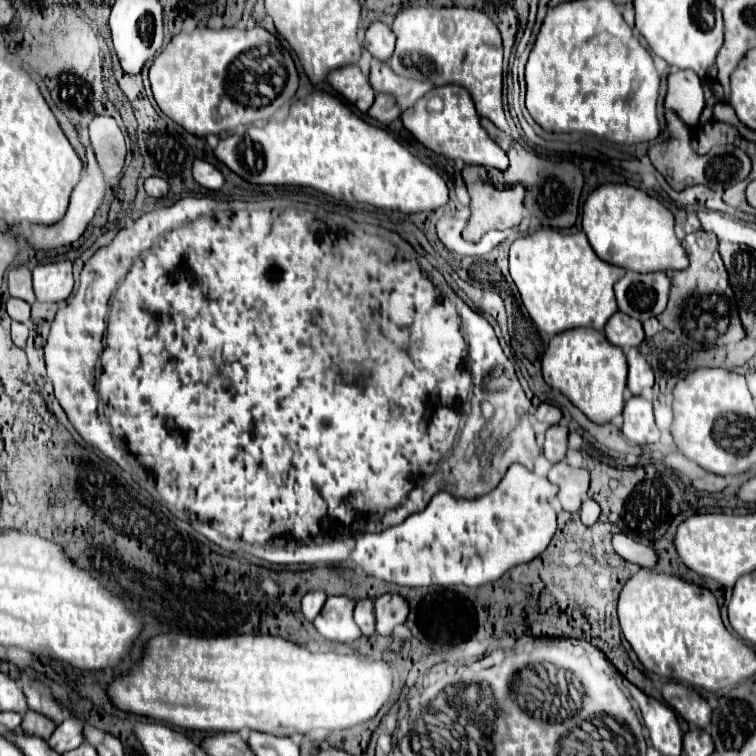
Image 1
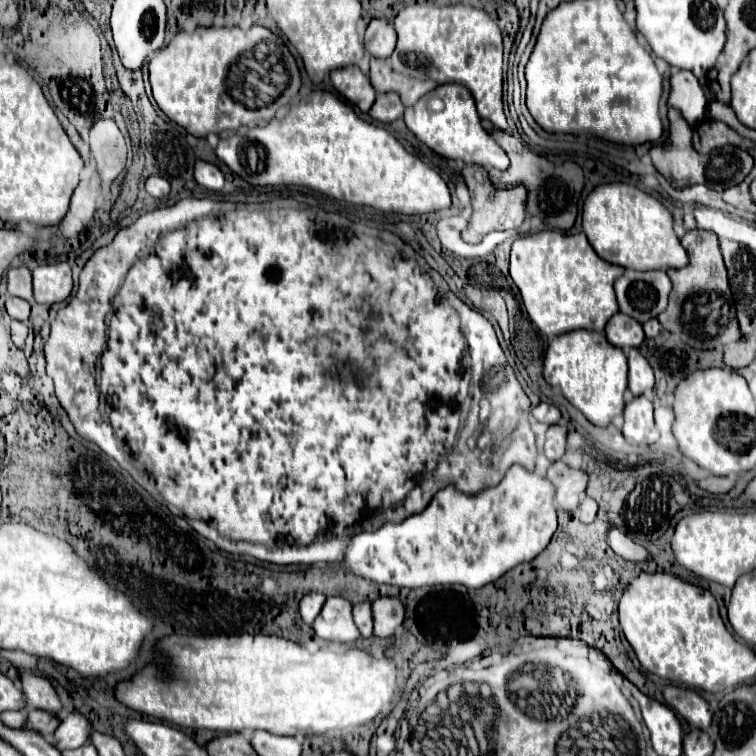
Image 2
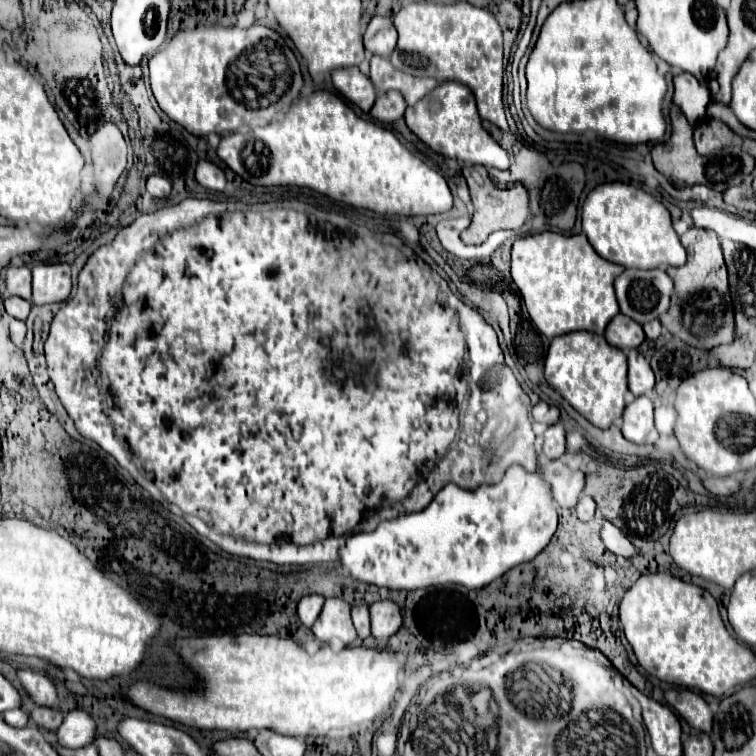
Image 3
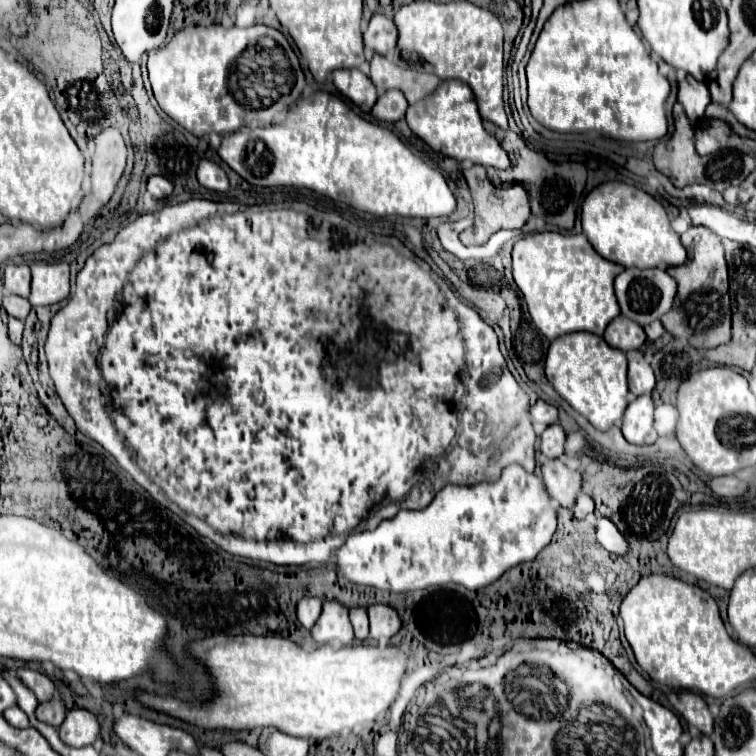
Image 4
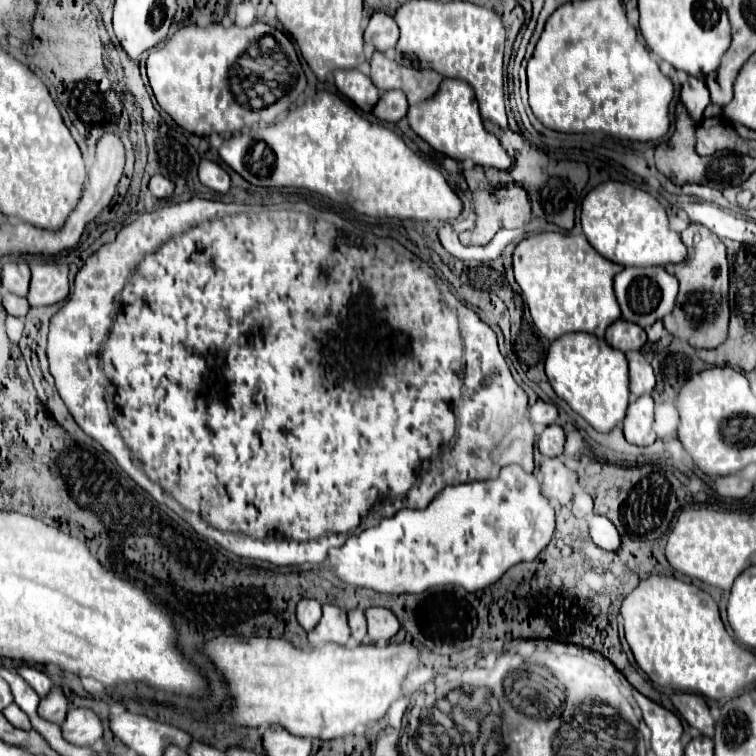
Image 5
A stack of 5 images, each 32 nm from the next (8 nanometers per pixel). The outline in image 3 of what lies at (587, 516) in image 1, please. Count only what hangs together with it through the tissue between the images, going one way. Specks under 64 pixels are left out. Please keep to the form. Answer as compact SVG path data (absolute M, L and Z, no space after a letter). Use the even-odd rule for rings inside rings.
M582 496L578 506L576 506L576 512L578 512L578 518L588 522L594 518L594 512L596 512L596 502L590 498L590 496Z

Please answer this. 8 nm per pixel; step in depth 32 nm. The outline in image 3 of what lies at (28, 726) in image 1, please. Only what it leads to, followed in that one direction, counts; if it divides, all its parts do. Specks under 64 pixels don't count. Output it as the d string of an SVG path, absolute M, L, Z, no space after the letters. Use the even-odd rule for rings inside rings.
M34 706L32 712L30 712L30 720L40 730L44 730L48 734L48 732L58 730L58 726L62 724L62 714L60 714L58 708L38 708L38 706Z

